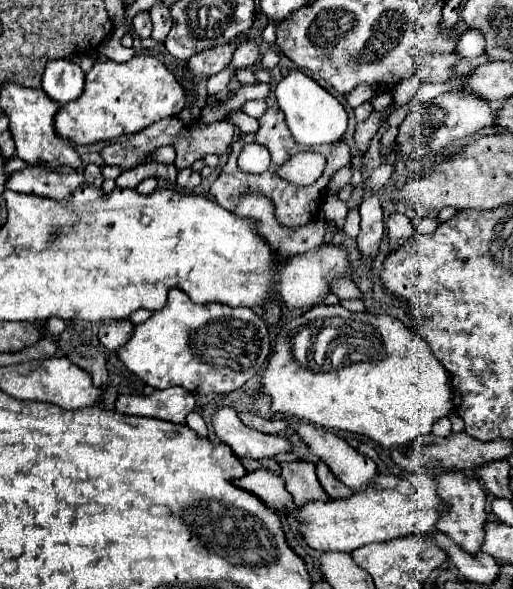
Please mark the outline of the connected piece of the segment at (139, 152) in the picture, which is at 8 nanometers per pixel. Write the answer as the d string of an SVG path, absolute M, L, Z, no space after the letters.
M166 118L162 122L156 122L154 126L148 126L146 130L140 130L138 134L132 134L130 138L122 142L108 144L100 150L100 156L104 164L108 166L118 166L122 172L128 172L140 164L146 162L146 158L160 148L162 144L172 144L176 148L176 170L180 172L182 168L190 168L196 160L204 158L206 154L224 154L234 138L234 126L228 122L214 122L214 124L184 124L178 118Z

